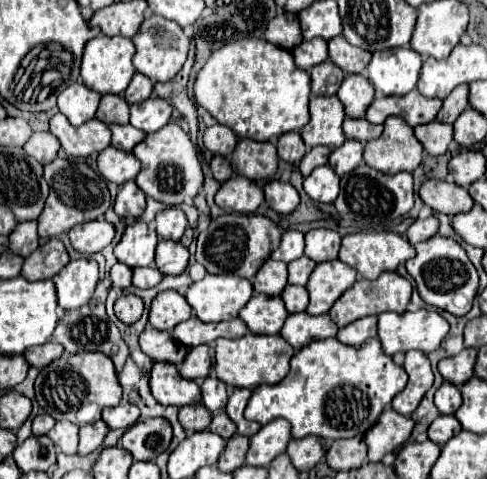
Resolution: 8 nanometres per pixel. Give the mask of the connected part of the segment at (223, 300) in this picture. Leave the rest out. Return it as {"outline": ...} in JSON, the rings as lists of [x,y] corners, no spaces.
{"outline":[[[205,275],[193,283],[185,299],[201,321],[227,321],[235,319],[253,295],[249,279],[237,275]]]}

